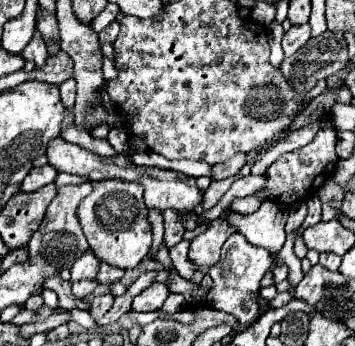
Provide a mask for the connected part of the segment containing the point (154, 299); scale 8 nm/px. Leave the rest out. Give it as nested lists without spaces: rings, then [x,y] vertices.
[[[152,284],[148,286],[142,294],[136,296],[138,300],[138,306],[134,306],[132,302],[132,310],[134,312],[154,312],[154,310],[160,310],[164,300],[168,298],[168,288],[164,284]]]

